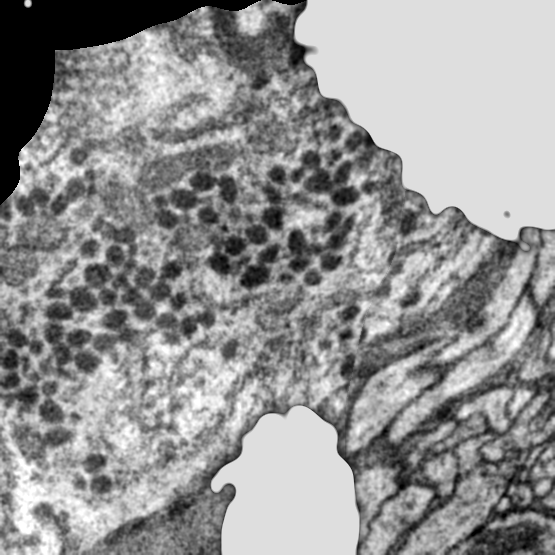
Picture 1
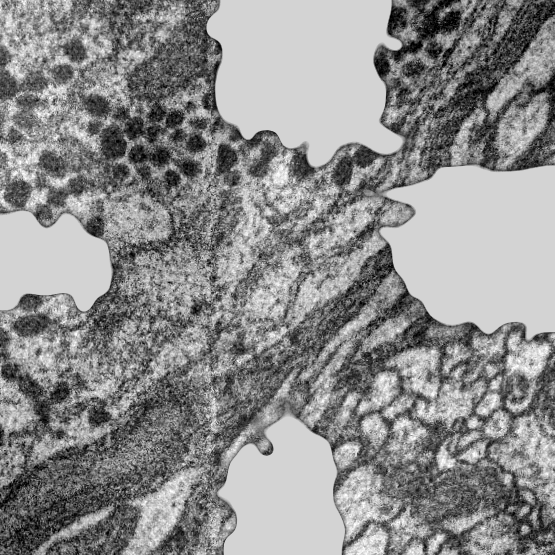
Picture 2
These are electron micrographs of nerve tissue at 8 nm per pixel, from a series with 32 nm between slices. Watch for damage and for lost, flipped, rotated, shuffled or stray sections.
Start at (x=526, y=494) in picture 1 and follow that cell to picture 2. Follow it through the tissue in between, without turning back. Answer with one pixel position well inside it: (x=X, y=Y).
(x=468, y=438)

